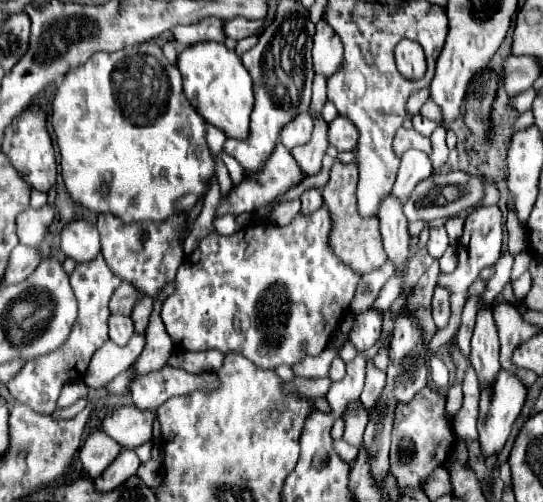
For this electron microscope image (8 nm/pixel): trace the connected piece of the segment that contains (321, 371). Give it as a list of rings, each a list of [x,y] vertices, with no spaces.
[[[348,312],[346,318],[340,322],[340,330],[338,330],[336,338],[326,346],[326,350],[320,356],[306,356],[304,360],[300,360],[296,366],[292,366],[294,374],[302,376],[302,378],[322,378],[322,376],[328,376],[328,368],[330,368],[332,360],[338,356],[340,348],[348,340],[348,330],[352,328],[354,318],[356,318],[356,312]]]

